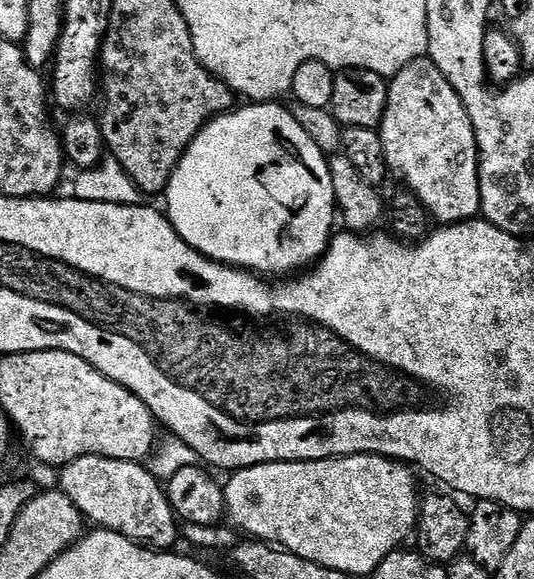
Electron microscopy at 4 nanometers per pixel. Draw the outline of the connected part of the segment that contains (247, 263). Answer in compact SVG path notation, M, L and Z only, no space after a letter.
M278 101L250 103L242 105L246 107L240 108L239 106L237 109L231 109L226 114L217 115L215 119L210 120L182 154L182 160L176 165L170 183L164 192L164 200L166 199L164 214L176 229L176 233L180 233L182 240L192 245L192 249L196 249L207 259L214 259L217 263L227 263L229 267L240 267L243 271L252 271L262 277L286 277L291 273L298 273L309 268L311 264L325 255L332 232L335 230L333 229L334 223L336 227L336 204L329 158L316 145L316 142L312 141L307 133L304 133L303 126L296 121L290 110L285 106L281 107L282 105Z

